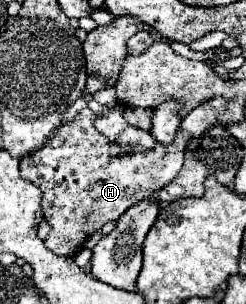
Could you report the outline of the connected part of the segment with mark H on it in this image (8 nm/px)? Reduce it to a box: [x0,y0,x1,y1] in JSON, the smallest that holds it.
[20,97,228,256]

